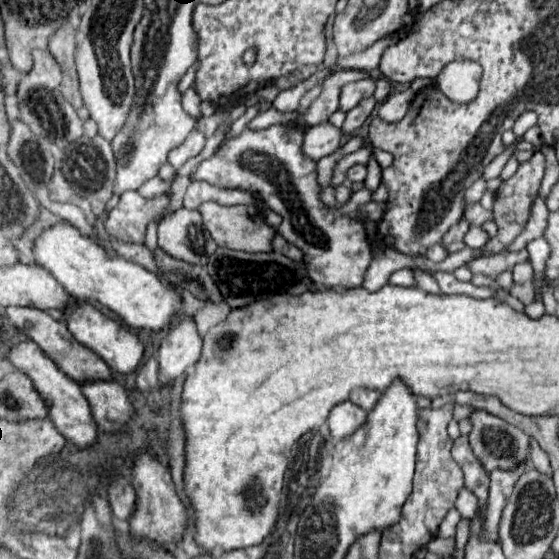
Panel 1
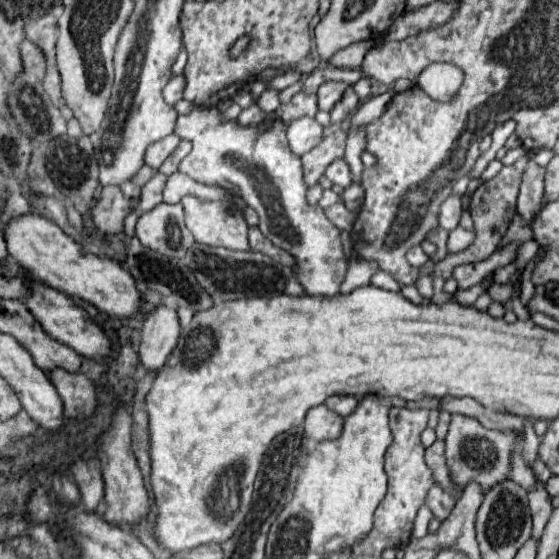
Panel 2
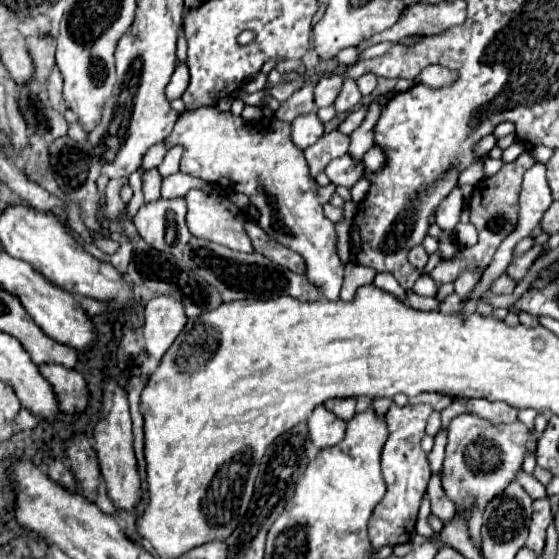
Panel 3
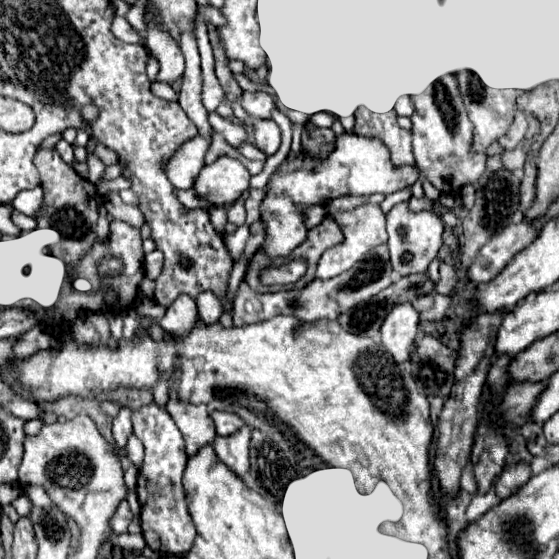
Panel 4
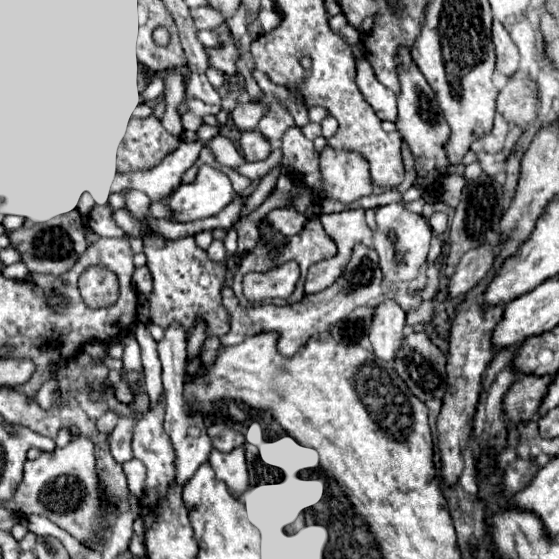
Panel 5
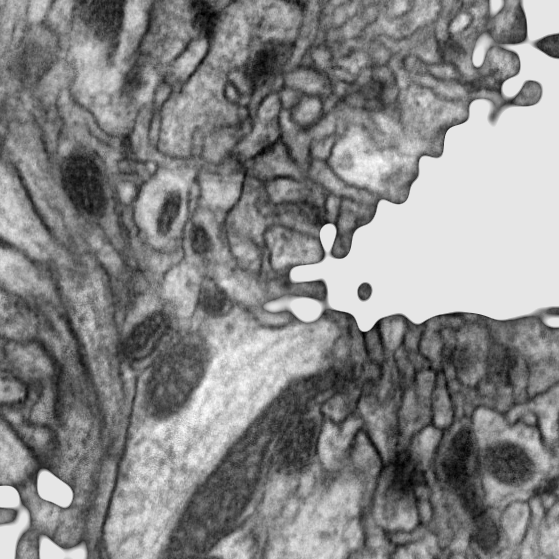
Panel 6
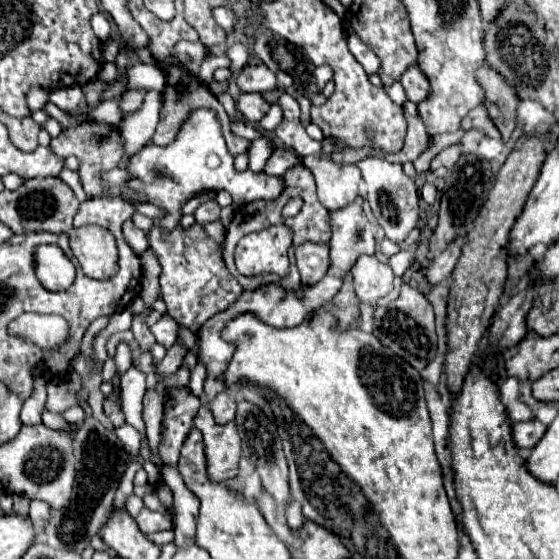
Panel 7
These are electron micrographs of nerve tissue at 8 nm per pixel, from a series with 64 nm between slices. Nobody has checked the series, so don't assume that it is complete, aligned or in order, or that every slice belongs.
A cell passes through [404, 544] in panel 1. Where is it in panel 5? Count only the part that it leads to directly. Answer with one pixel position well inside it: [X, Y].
[169, 544]

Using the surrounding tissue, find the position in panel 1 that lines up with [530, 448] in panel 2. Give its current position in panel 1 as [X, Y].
[557, 442]

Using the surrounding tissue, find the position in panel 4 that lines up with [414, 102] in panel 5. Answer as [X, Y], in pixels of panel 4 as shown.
[433, 96]

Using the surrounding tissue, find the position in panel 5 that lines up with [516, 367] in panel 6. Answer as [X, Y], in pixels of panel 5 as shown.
[47, 399]

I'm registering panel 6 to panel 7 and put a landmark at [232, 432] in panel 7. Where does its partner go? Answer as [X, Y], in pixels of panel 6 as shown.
[326, 432]

